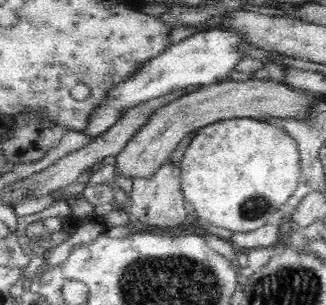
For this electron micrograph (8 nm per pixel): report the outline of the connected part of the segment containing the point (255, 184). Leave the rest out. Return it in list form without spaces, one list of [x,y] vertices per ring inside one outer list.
[[[254,118],[222,120],[197,130],[180,161],[181,190],[199,218],[234,233],[247,233],[267,225],[268,219],[288,202],[301,175],[301,157],[296,140],[281,127]]]

